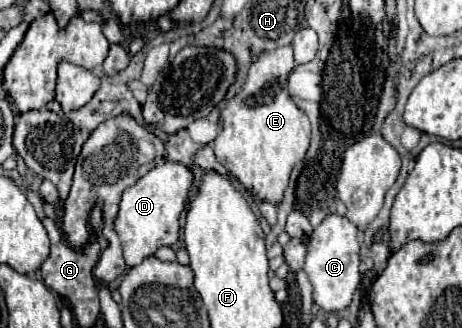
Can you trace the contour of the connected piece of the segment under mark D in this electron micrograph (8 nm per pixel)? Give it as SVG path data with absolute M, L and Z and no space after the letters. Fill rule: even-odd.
M163 162L139 178L123 192L119 214L113 228L123 244L123 258L127 268L141 264L143 258L153 256L163 246L173 246L179 240L179 214L185 208L193 174L177 162Z

